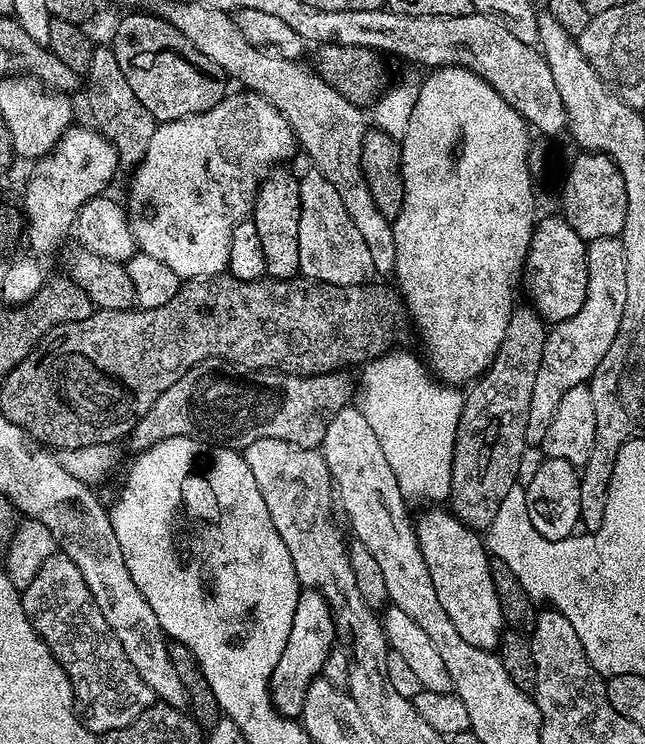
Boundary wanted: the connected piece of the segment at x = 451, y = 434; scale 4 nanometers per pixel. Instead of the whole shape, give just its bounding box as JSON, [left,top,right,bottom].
[354,351,465,502]

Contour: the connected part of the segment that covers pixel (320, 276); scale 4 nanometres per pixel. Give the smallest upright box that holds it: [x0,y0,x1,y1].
[298,170,374,286]

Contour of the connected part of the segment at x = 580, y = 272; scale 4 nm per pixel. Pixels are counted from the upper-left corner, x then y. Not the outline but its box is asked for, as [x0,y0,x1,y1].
[522,215,588,325]

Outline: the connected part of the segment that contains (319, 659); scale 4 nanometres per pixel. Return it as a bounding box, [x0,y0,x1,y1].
[268,590,336,718]

